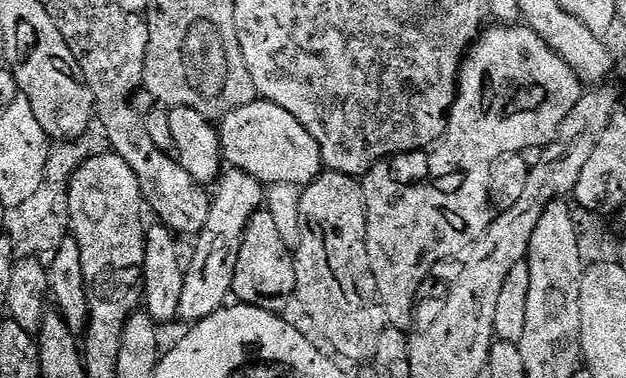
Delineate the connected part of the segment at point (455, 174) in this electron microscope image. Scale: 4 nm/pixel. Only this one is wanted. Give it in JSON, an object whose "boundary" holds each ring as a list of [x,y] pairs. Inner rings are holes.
{"boundary":[[[497,23],[493,27],[486,28],[465,55],[461,77],[457,81],[457,98],[440,144],[432,151],[387,157],[372,165],[363,178],[367,255],[371,259],[381,306],[385,309],[388,324],[395,329],[409,331],[414,328],[413,304],[425,276],[440,261],[472,249],[488,231],[491,220],[489,184],[495,159],[508,153],[524,154],[525,149],[537,151],[554,141],[563,119],[571,115],[571,107],[579,103],[583,92],[583,83],[573,68],[528,25]]]}

